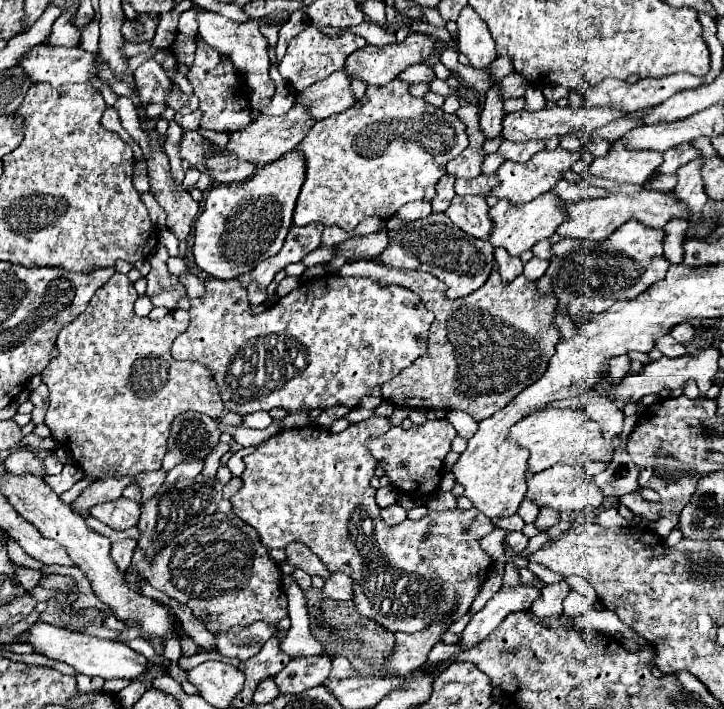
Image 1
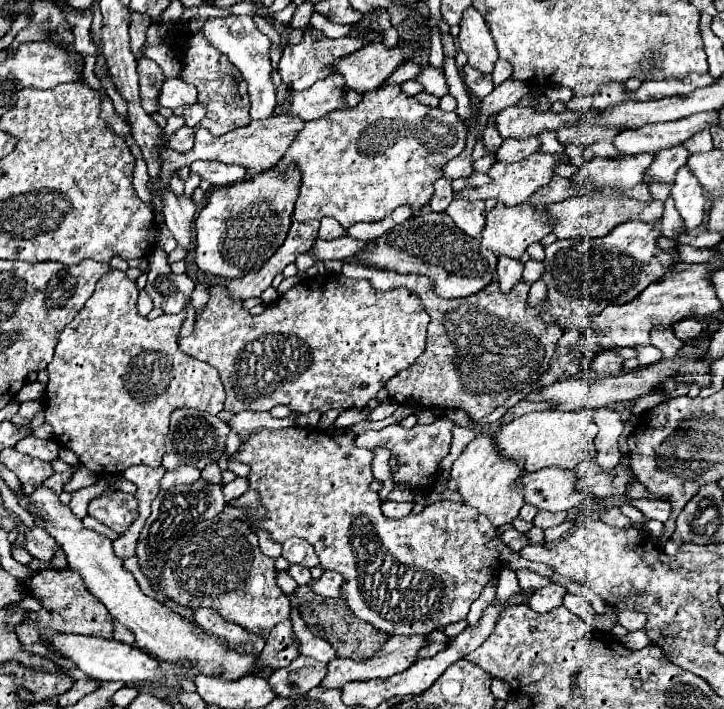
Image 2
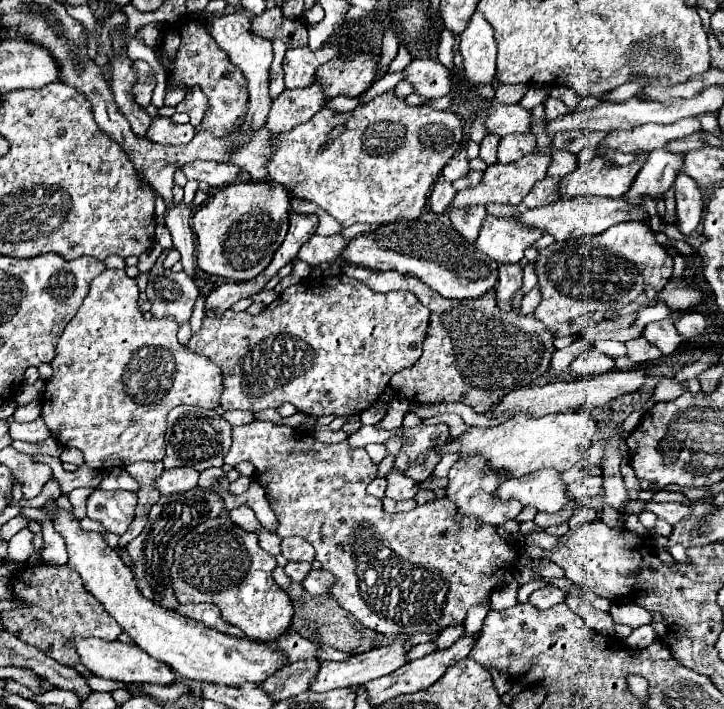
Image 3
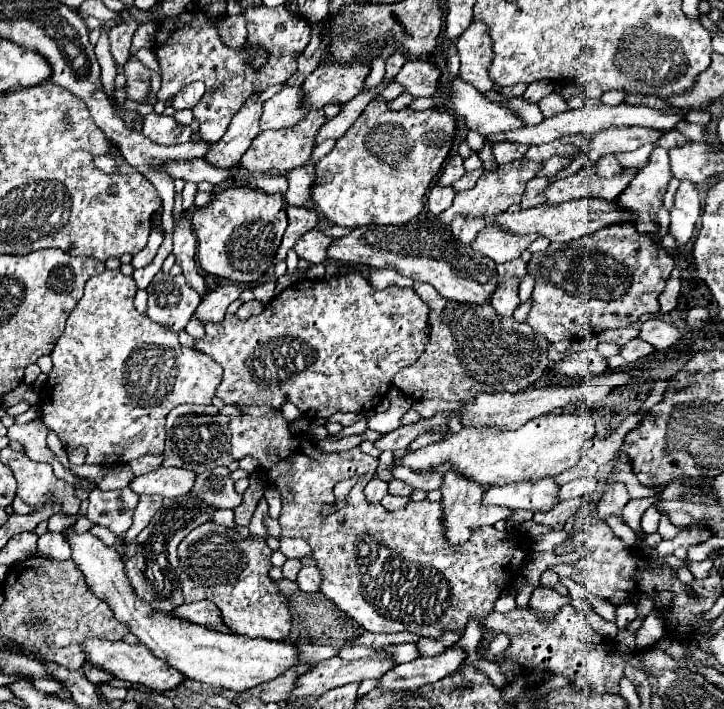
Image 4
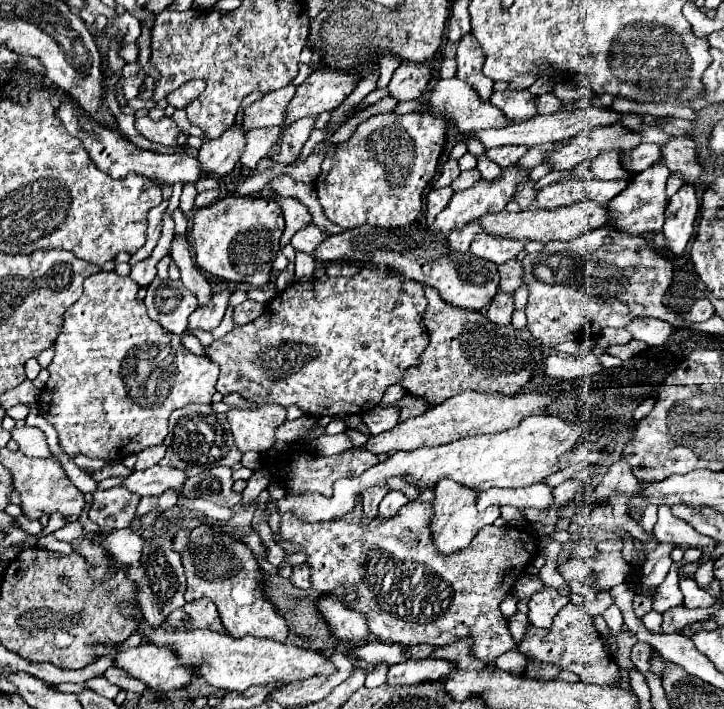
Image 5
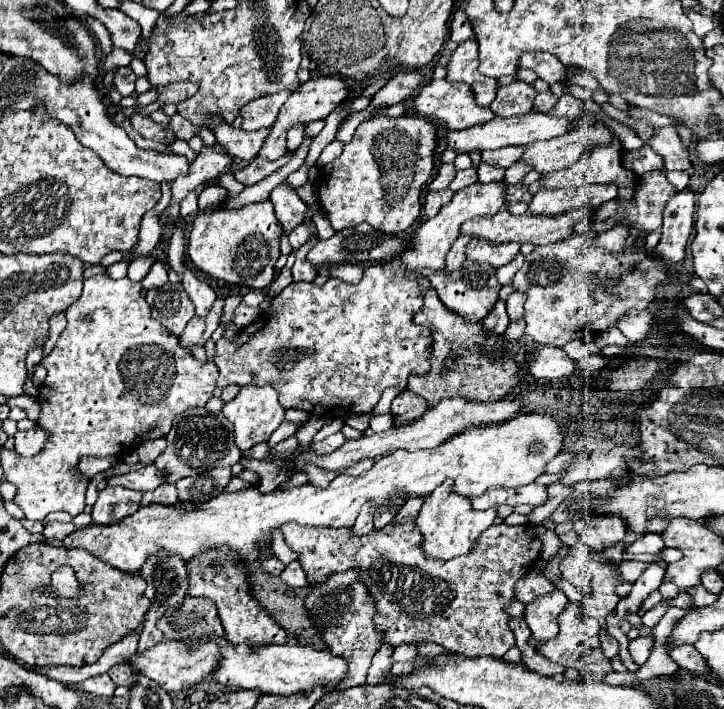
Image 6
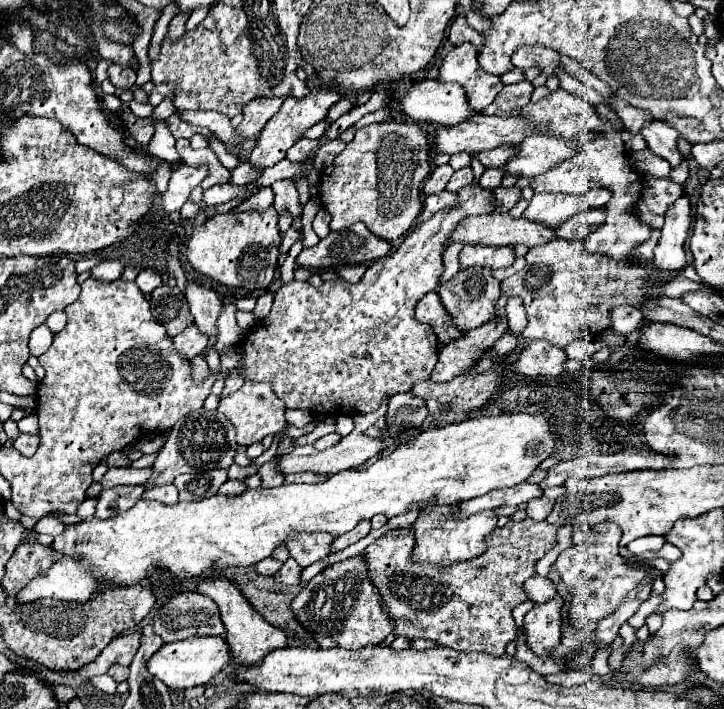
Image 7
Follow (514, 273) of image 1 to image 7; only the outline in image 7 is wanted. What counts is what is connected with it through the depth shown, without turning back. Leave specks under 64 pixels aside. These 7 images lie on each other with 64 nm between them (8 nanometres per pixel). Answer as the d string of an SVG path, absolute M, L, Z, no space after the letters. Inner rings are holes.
M496 316L492 322L462 334L458 340L446 344L440 350L438 364L430 376L432 382L446 382L476 364L476 360L494 346L494 342L506 332L506 318Z

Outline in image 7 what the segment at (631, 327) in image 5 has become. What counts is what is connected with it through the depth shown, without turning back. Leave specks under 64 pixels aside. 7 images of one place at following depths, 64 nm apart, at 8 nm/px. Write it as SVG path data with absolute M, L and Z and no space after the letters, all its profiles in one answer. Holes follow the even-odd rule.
M616 306L610 310L610 320L616 334L630 336L644 320L644 314L634 306Z

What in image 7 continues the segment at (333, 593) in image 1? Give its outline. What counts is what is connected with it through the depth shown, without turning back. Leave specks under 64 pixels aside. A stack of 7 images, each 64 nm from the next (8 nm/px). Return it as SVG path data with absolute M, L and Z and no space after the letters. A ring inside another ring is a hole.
M288 558L284 564L282 564L282 568L278 570L278 574L274 574L272 578L276 580L276 582L282 582L282 584L298 584L300 580L298 580L298 576L300 576L300 566L298 566L298 562L294 560L294 558Z

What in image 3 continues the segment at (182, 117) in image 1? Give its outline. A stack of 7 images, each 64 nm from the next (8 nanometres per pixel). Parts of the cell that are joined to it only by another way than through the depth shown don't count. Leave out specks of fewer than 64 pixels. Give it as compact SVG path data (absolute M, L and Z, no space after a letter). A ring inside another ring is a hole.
M192 86L192 88L194 88L194 92L188 92L186 100L182 100L180 106L184 106L182 110L188 112L192 118L202 118L202 112L204 112L206 102L204 102L204 98L198 98L198 96L202 96L200 86Z

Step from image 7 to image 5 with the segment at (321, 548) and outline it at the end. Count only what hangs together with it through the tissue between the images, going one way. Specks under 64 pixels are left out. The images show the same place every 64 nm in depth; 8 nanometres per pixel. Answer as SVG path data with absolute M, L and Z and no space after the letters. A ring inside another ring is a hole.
M408 502L400 508L398 516L380 522L372 520L370 526L360 526L362 504L354 508L346 518L304 524L292 514L282 516L282 538L286 542L298 544L308 556L310 584L318 592L332 592L338 584L354 584L358 588L358 600L352 604L354 610L364 612L370 622L370 632L388 644L430 644L430 646L450 646L462 638L472 638L472 656L484 664L494 664L498 656L516 646L506 618L500 612L500 602L510 594L516 578L524 572L534 558L534 550L528 546L538 546L532 536L520 528L512 526L486 526L476 534L472 544L452 556L442 556L434 550L428 520L432 510L430 502Z

